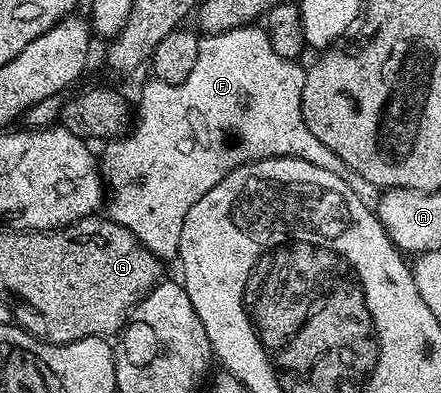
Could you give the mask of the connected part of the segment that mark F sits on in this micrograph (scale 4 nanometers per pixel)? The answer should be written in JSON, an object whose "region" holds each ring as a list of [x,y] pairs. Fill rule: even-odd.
{"region":[[[249,23],[239,25],[238,28],[230,31],[201,36],[198,43],[198,63],[194,63],[194,71],[190,71],[190,75],[186,75],[186,79],[182,79],[182,83],[166,83],[148,79],[144,90],[140,93],[140,106],[137,109],[135,106],[134,109],[135,116],[137,113],[140,118],[137,121],[135,118],[134,124],[123,135],[109,140],[107,142],[109,145],[104,149],[104,157],[102,153],[102,173],[106,178],[107,188],[110,190],[110,196],[106,201],[107,216],[114,223],[126,227],[126,231],[130,231],[156,257],[175,258],[180,251],[182,223],[186,223],[186,215],[190,215],[190,207],[194,207],[194,203],[198,203],[198,199],[202,199],[202,195],[206,195],[206,191],[210,191],[210,187],[218,187],[218,183],[222,183],[222,179],[226,179],[226,175],[230,175],[238,167],[248,165],[252,161],[261,161],[271,157],[297,157],[306,163],[314,163],[314,167],[322,167],[326,171],[338,175],[338,179],[342,179],[342,183],[346,183],[346,187],[350,187],[350,191],[354,191],[354,195],[358,195],[358,199],[362,199],[362,203],[366,203],[368,209],[376,211],[379,207],[382,191],[368,179],[362,179],[362,175],[358,175],[358,171],[354,171],[349,165],[342,163],[342,159],[338,159],[338,155],[334,155],[334,151],[330,151],[330,147],[326,147],[326,143],[322,143],[322,139],[318,139],[318,135],[314,135],[314,131],[310,131],[310,127],[304,122],[300,104],[302,103],[302,87],[306,83],[305,66],[303,64],[300,66],[299,60],[278,55],[278,51],[274,51],[274,47],[270,47],[267,28],[260,26],[259,29],[258,26],[259,24]]]}

